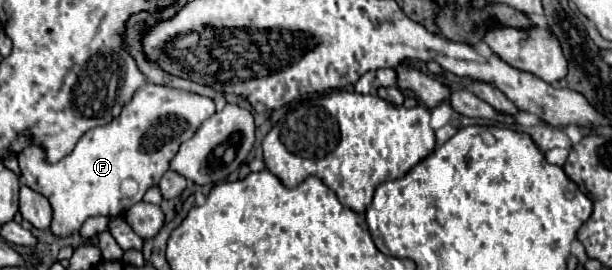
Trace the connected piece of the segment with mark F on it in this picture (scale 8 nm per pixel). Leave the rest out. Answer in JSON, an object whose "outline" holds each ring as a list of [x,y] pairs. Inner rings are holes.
{"outline":[[[147,82],[135,92],[131,102],[127,106],[123,106],[123,110],[117,118],[113,118],[105,126],[97,126],[97,128],[91,128],[89,132],[85,132],[83,138],[77,142],[75,150],[69,156],[61,158],[59,162],[49,164],[45,160],[45,148],[41,144],[27,146],[19,154],[19,170],[23,174],[23,176],[19,176],[21,184],[29,186],[31,190],[37,190],[39,194],[43,194],[51,202],[51,208],[53,208],[51,232],[55,236],[65,238],[65,236],[77,232],[87,218],[117,216],[117,214],[127,212],[133,204],[137,204],[143,198],[143,194],[147,192],[147,188],[157,184],[161,180],[161,176],[169,170],[169,162],[179,152],[179,146],[183,142],[187,142],[189,138],[193,138],[195,132],[199,130],[201,122],[207,120],[211,114],[215,114],[215,102],[207,96]],[[127,178],[137,182],[137,194],[135,196],[125,196],[121,192],[121,184]]]}

